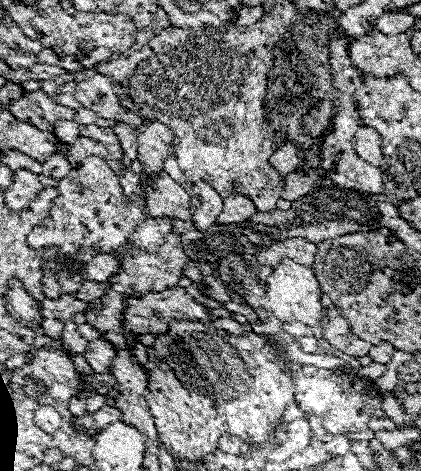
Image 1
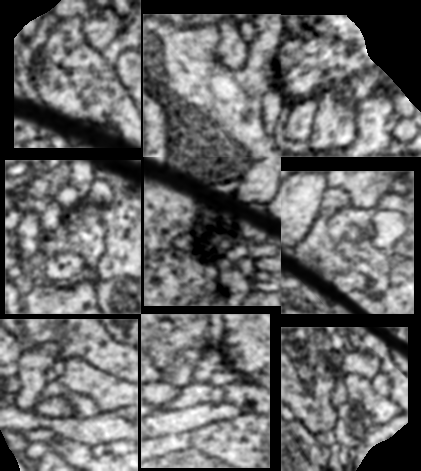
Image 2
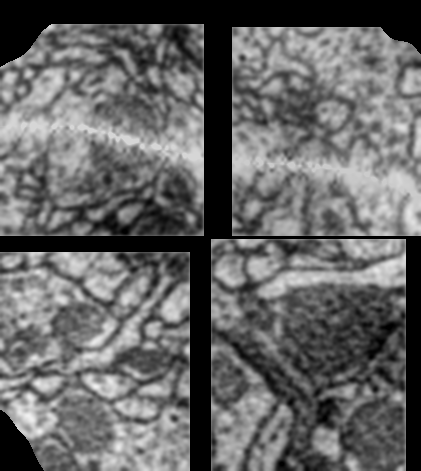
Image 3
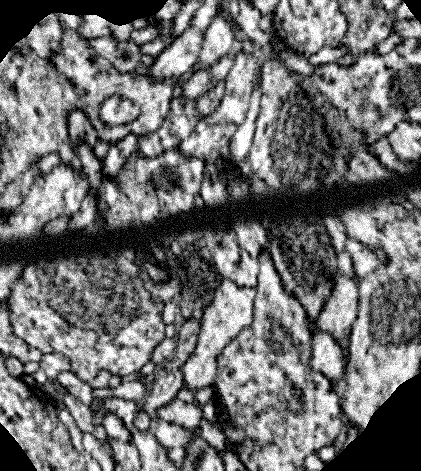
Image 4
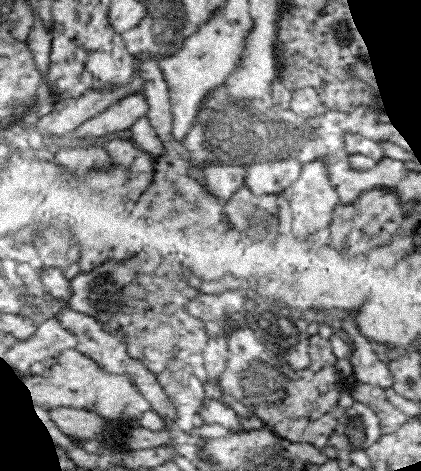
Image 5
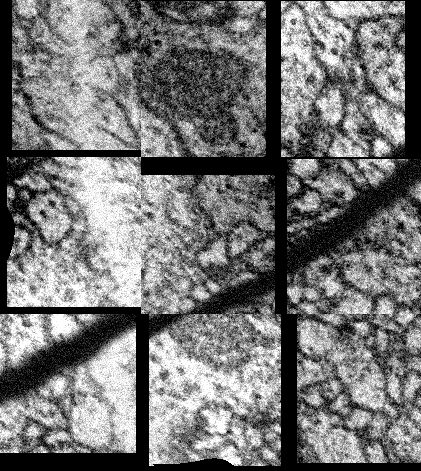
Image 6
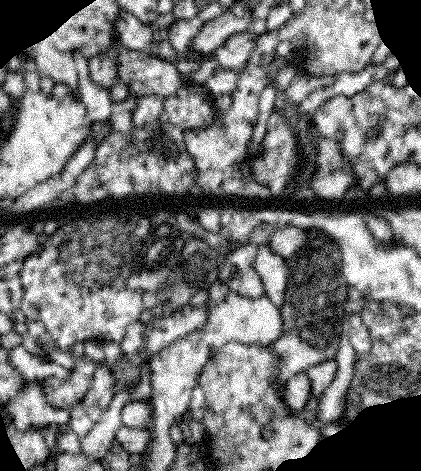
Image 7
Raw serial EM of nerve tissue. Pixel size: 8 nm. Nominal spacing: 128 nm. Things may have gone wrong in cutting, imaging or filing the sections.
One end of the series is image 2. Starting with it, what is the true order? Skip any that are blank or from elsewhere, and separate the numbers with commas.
2, 5, 7, 4, 3, 1, 6

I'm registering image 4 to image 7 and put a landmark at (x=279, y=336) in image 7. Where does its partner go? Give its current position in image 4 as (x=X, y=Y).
(x=283, y=302)

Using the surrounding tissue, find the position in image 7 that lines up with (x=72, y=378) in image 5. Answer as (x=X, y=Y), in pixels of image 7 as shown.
(x=52, y=110)

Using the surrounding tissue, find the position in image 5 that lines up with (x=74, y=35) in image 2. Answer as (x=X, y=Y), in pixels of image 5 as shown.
(x=87, y=20)

